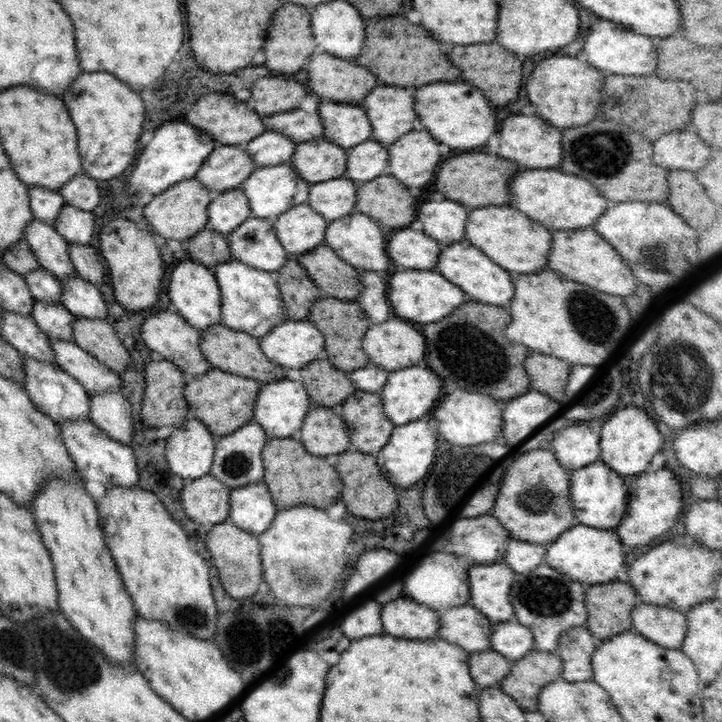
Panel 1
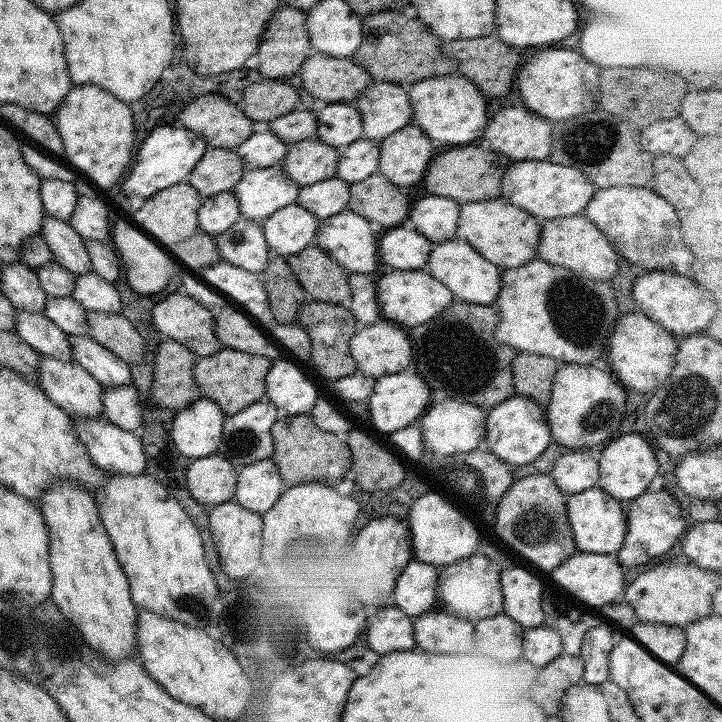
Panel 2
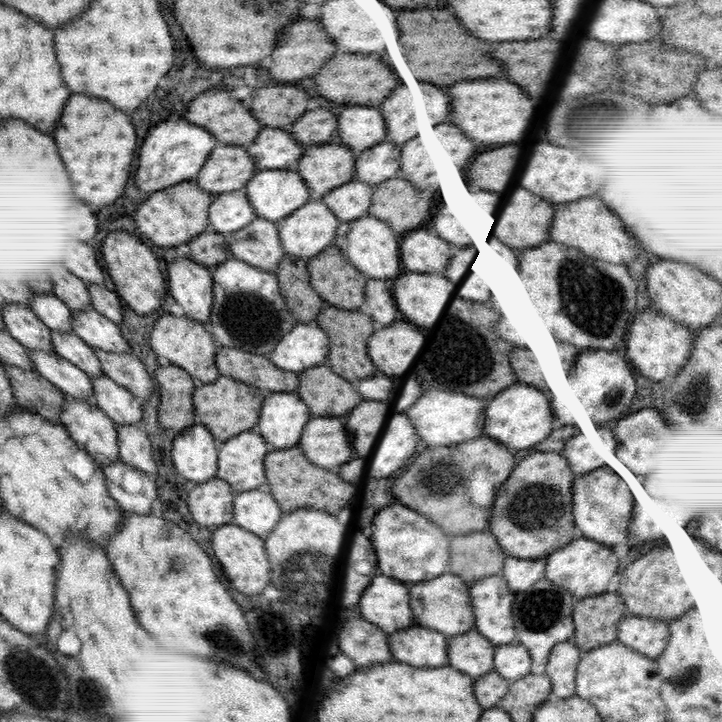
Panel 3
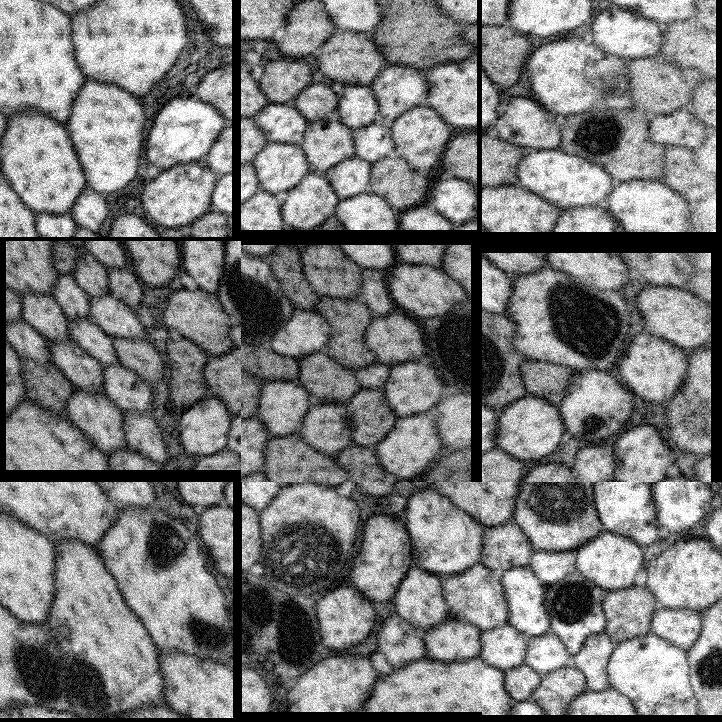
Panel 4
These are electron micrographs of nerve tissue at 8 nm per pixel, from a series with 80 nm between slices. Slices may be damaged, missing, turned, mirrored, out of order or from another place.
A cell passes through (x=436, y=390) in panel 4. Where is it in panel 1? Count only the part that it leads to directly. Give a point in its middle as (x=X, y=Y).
(x=408, y=393)

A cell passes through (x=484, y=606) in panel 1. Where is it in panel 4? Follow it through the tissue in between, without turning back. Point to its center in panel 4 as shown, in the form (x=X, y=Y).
(x=524, y=592)

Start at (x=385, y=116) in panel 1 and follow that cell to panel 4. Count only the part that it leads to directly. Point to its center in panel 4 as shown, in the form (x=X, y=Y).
(x=397, y=89)

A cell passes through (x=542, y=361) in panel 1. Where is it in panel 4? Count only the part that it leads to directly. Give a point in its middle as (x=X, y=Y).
(x=541, y=379)

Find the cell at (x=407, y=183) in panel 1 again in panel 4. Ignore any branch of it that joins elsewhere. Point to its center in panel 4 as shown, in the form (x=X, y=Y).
(x=419, y=136)

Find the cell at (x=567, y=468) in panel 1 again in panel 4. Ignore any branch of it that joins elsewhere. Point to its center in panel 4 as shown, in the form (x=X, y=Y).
(x=592, y=466)

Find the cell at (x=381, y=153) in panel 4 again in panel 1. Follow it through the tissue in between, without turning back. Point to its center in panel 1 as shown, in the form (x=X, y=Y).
(x=364, y=162)

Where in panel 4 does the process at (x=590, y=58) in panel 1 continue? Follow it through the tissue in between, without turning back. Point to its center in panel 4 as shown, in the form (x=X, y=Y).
(x=624, y=35)

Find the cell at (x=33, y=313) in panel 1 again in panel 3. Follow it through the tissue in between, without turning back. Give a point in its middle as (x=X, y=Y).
(x=70, y=347)

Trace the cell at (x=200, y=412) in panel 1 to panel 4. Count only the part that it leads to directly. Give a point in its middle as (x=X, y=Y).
(x=238, y=379)

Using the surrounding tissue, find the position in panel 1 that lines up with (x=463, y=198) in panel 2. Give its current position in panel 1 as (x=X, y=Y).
(x=477, y=203)

